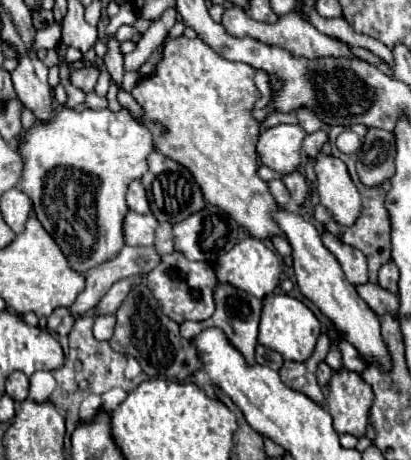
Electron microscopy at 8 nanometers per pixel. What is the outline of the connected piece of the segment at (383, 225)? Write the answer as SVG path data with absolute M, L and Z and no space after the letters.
M333 126L333 128L329 130L329 142L333 144L333 156L339 158L339 160L343 160L343 162L347 164L349 174L351 174L355 186L359 188L359 194L361 194L361 200L363 200L361 214L359 214L359 218L357 218L357 222L355 222L353 226L341 226L339 222L335 222L335 218L329 214L329 210L325 210L325 206L317 204L317 206L315 206L315 220L321 222L323 228L325 228L327 232L331 232L333 236L337 236L341 242L345 242L345 244L349 244L349 246L361 250L361 252L365 254L365 258L367 258L367 264L369 264L369 282L377 282L377 272L379 272L379 268L381 268L385 262L391 260L391 242L389 242L389 238L391 238L391 218L389 218L389 212L387 212L387 208L385 208L385 190L365 190L365 186L359 182L359 178L357 178L357 174L355 174L357 154L343 154L343 152L339 152L337 146L335 146L335 138L337 138L343 130L345 130L343 126Z

